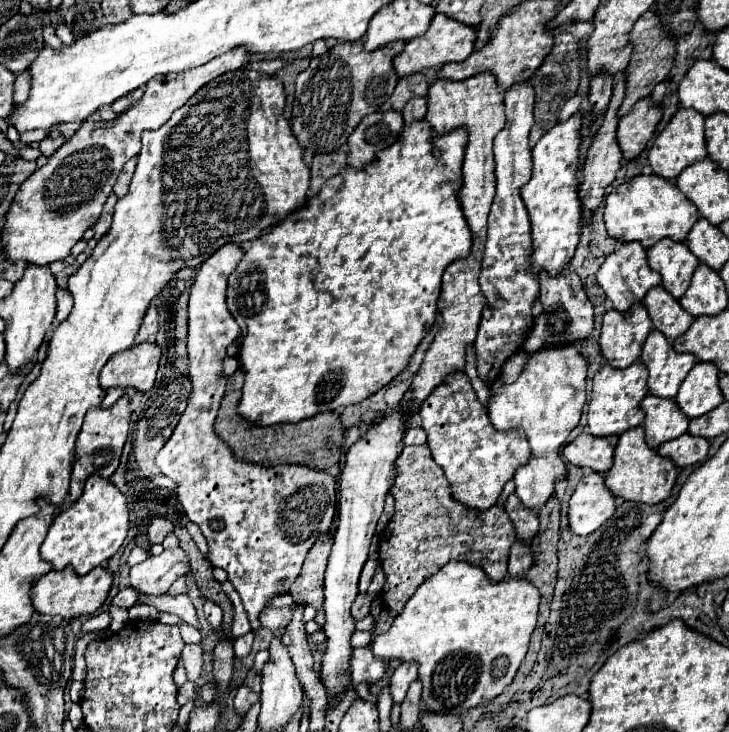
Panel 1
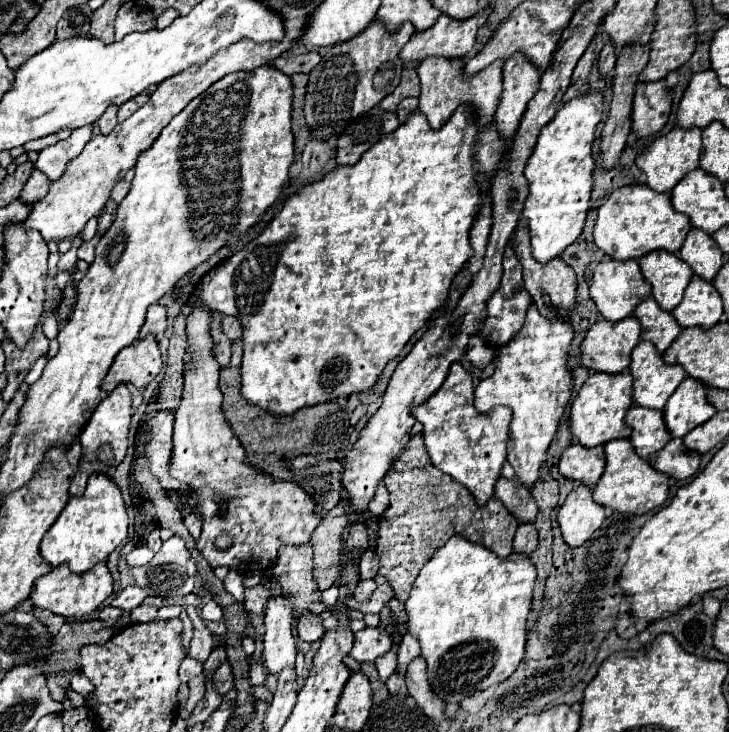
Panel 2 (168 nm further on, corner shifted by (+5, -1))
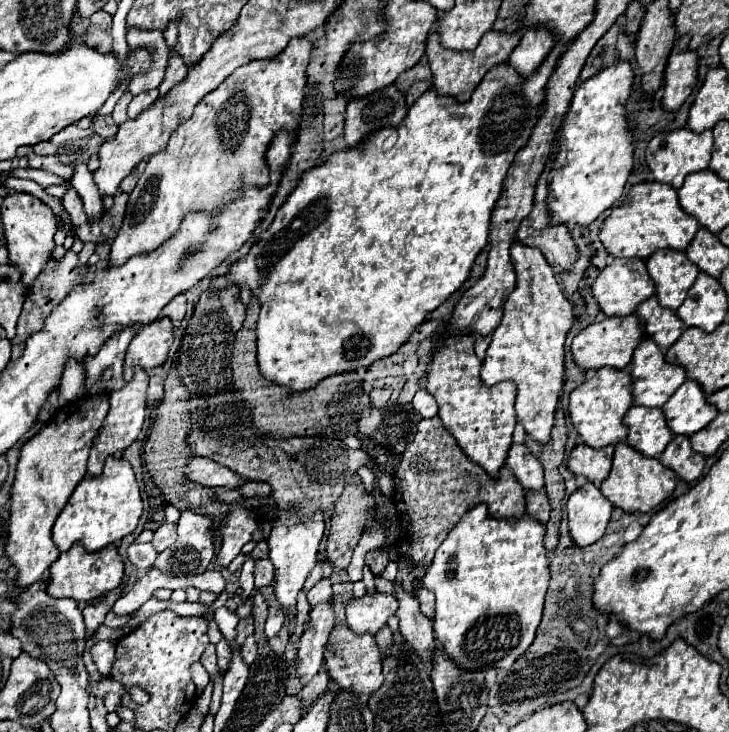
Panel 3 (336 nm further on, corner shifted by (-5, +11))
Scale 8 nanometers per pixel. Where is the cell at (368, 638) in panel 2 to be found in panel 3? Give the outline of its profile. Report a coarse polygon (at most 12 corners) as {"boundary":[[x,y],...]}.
{"boundary":[[393,594],[351,598],[347,624],[375,634],[397,612]]}

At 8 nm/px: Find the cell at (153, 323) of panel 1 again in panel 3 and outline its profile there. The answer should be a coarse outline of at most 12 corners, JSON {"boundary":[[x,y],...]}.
{"boundary":[[185,294],[175,296],[161,316],[169,316],[175,324],[185,318],[187,298]]}

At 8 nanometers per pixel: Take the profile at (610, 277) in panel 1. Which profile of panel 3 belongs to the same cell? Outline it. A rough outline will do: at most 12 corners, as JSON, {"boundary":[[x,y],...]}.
{"boundary":[[615,258],[591,286],[609,318],[633,314],[655,284],[639,258]]}

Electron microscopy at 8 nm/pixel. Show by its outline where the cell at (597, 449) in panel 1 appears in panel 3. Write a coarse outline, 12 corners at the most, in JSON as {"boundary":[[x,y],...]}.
{"boundary":[[579,444],[567,468],[601,484],[609,476],[613,446],[595,450]]}

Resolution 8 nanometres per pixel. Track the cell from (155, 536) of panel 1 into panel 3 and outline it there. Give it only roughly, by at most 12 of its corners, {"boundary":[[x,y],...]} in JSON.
{"boundary":[[165,522],[151,540],[157,552],[177,540],[177,524]]}

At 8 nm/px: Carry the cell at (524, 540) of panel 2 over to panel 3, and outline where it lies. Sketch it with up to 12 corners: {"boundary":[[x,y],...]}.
{"boundary":[[545,490],[527,492],[527,514],[545,524],[549,500]]}

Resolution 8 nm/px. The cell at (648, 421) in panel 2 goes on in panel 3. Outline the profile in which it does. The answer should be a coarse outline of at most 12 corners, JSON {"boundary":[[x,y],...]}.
{"boundary":[[631,406],[627,444],[659,458],[673,440],[663,412]]}

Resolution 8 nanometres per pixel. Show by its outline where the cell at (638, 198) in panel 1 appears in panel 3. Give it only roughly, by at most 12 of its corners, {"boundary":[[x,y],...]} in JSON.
{"boundary":[[659,182],[629,190],[599,240],[615,258],[685,252],[699,224],[677,190]]}

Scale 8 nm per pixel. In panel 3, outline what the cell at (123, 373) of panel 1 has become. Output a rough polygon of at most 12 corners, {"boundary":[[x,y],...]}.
{"boundary":[[159,318],[141,328],[125,356],[133,368],[151,370],[167,360],[173,324]]}

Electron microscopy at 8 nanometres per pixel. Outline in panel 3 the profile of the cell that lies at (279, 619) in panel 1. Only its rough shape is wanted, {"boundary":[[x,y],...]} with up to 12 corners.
{"boundary":[[269,556],[255,562],[255,588],[267,588],[273,580]]}

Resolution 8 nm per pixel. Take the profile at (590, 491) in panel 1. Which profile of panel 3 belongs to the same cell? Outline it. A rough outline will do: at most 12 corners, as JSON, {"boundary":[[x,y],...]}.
{"boundary":[[587,482],[567,500],[569,534],[591,546],[605,534],[611,502]]}

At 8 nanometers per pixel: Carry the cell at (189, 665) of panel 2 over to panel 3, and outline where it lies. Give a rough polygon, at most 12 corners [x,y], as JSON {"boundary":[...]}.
{"boundary":[[201,662],[191,666],[193,682],[197,684],[197,696],[209,684],[209,672]]}

